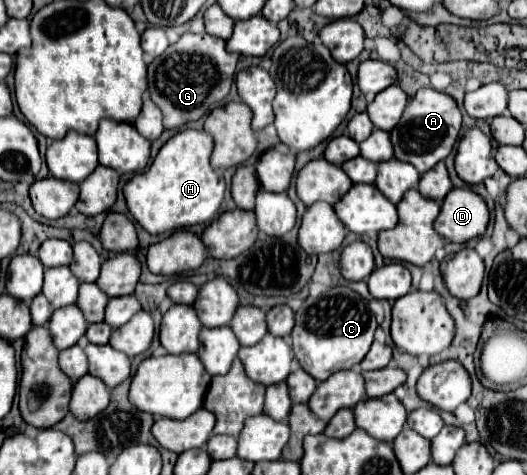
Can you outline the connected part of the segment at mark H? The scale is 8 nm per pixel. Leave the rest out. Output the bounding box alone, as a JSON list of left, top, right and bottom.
[123,129,225,235]

